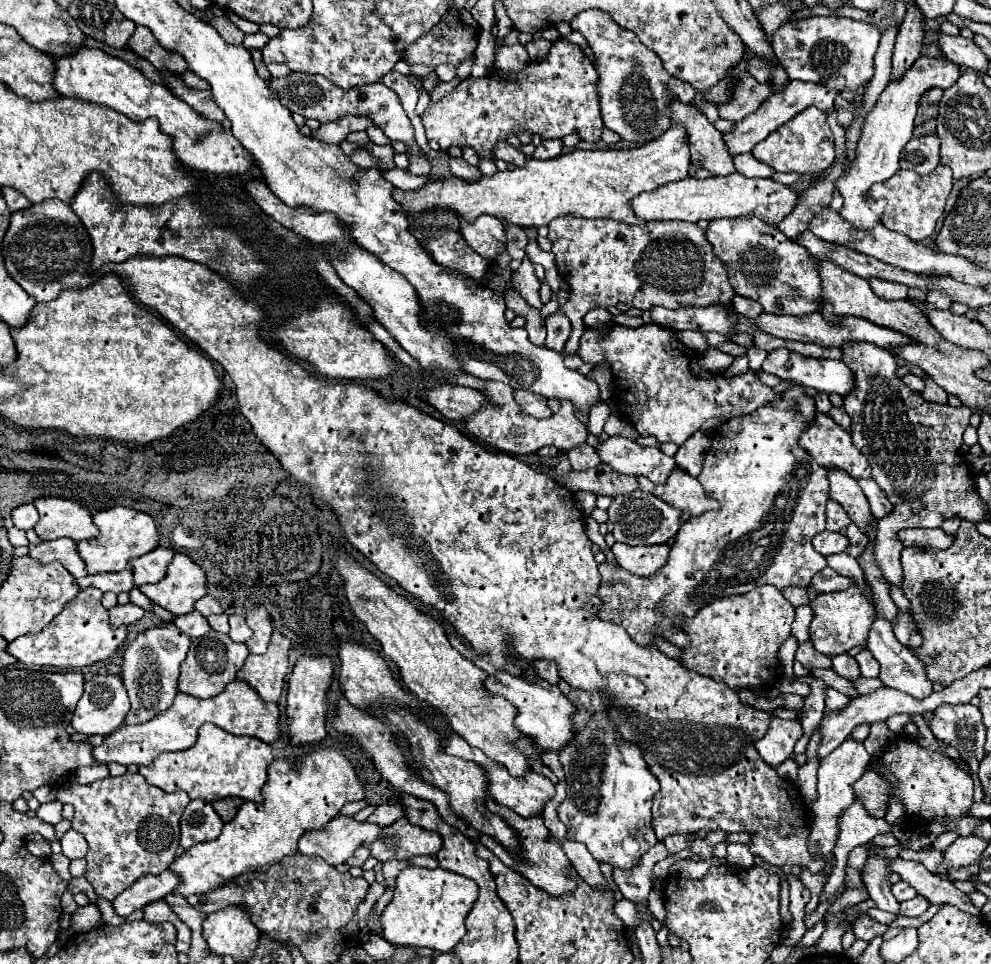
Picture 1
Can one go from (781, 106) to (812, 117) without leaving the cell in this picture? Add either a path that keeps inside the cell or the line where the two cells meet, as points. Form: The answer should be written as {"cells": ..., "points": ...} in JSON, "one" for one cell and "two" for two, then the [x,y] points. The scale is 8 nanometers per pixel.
{"cells":"two","points":[[780,127],[782,124],[788,123],[788,120],[796,116],[798,112],[803,112],[810,106],[815,106],[822,110],[822,112],[827,113]]}

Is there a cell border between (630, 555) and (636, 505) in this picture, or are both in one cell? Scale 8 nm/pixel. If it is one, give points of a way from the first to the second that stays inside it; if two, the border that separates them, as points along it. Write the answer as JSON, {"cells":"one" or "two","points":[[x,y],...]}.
{"cells":"two","points":[[616,542],[629,544],[630,546],[667,544]]}

